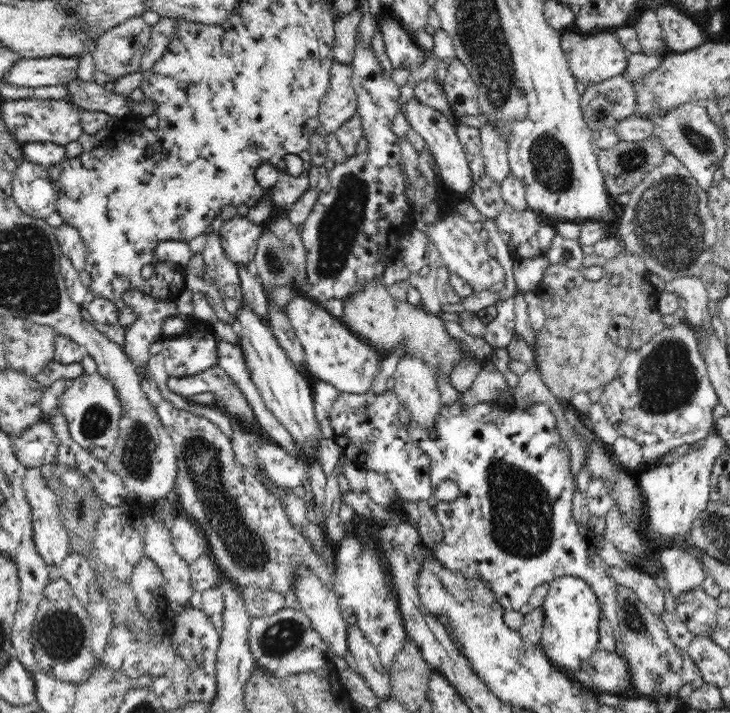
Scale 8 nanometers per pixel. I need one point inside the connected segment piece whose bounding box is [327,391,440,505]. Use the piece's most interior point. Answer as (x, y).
(366, 426)

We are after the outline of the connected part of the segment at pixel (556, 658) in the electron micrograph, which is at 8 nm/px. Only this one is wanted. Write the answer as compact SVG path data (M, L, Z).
M563 576L549 582L543 608L544 620L540 647L551 662L574 676L582 676L582 669L597 650L599 620L602 618L597 595L576 576Z

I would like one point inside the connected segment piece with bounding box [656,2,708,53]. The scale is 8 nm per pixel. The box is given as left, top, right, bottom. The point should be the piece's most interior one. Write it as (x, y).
(681, 33)

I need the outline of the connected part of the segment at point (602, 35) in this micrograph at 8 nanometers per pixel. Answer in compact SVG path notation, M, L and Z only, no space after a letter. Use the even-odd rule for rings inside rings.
M575 29L563 31L561 48L565 53L567 63L576 79L586 85L593 85L617 76L624 75L628 64L628 52L616 35L608 30L602 32L581 33Z

